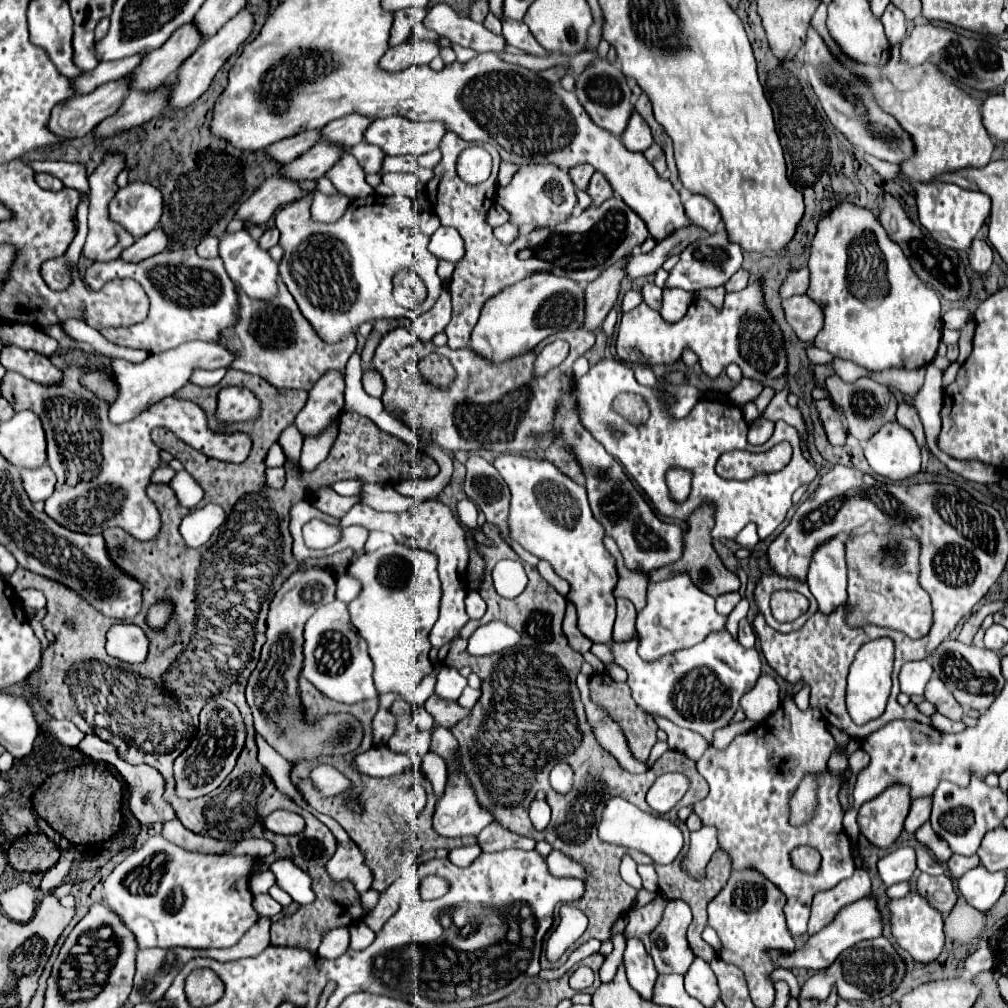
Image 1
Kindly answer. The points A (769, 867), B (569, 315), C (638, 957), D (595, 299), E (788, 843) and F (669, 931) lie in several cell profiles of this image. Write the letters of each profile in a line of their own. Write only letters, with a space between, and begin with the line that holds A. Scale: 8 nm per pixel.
A E
B
C
D
F

